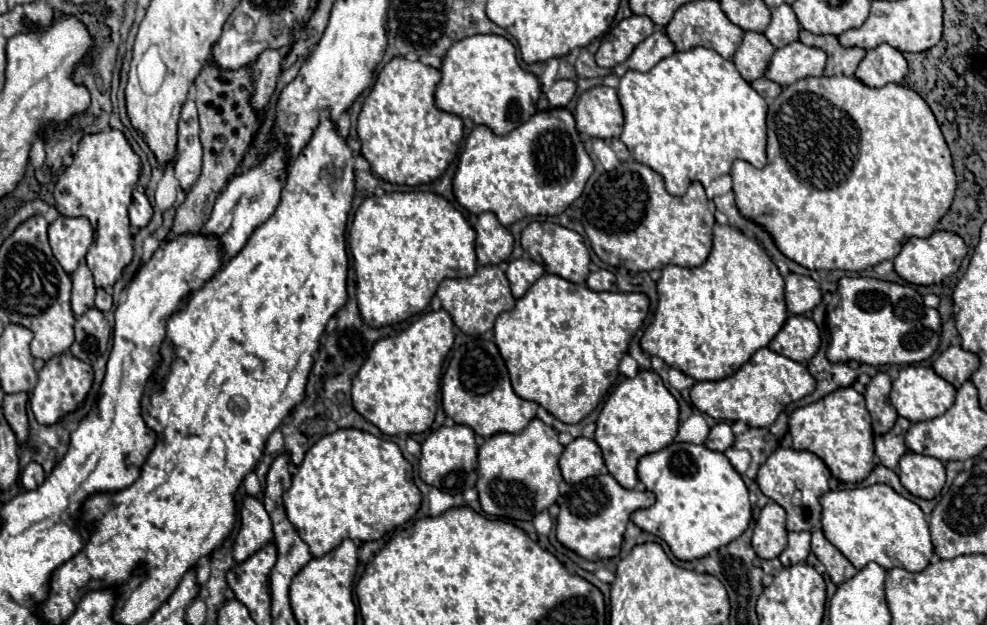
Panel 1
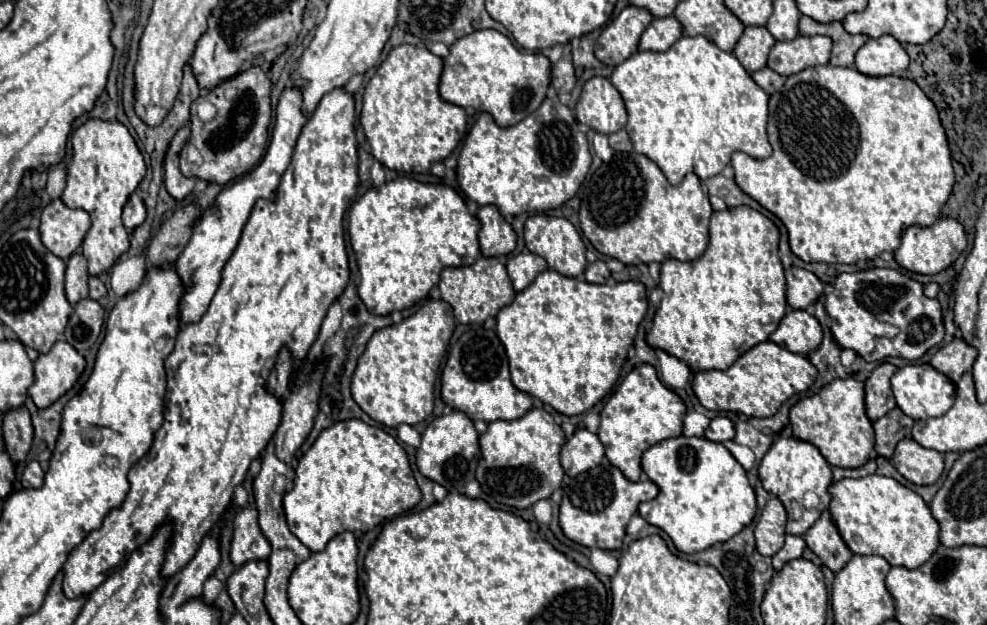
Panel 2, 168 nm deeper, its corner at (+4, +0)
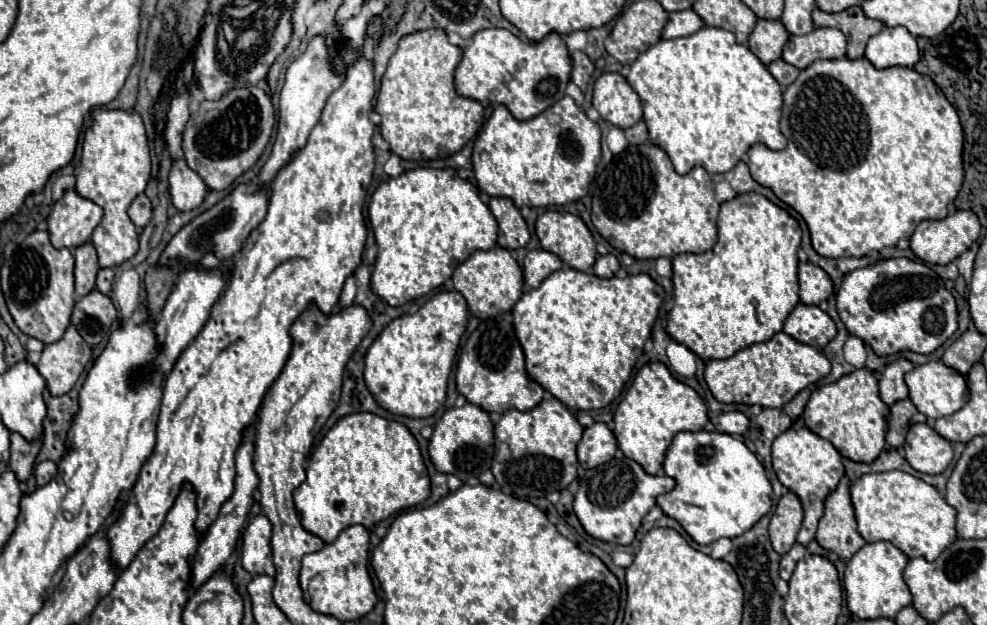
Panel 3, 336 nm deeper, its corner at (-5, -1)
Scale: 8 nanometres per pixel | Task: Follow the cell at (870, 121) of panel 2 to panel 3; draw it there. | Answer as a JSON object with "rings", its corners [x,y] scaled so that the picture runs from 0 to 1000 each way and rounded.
{"rings":[[[878,93],[870,96],[828,96],[812,118],[807,128],[797,138],[793,147],[793,186],[791,186],[791,211],[797,221],[797,234],[791,243],[783,243],[771,230],[763,230],[759,237],[759,275],[765,291],[779,301],[791,323],[801,330],[805,339],[810,339],[820,365],[824,400],[830,410],[836,413],[872,413],[880,406],[882,400],[893,400],[897,394],[907,394],[913,381],[921,384],[929,355],[933,352],[953,352],[959,346],[961,326],[966,326],[968,314],[974,304],[976,294],[976,230],[972,230],[972,221],[976,221],[976,208],[972,198],[972,186],[966,176],[966,170],[959,163],[959,157],[949,144],[947,131],[941,122],[935,122],[927,115],[925,109],[905,106],[897,112],[889,112]]]}

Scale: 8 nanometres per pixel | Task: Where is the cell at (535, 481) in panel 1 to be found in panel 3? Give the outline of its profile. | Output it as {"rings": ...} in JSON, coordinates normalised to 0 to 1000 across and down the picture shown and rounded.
{"rings":[[[562,637],[550,640],[536,659],[516,656],[502,678],[502,701],[512,707],[518,720],[518,736],[499,742],[497,755],[512,790],[528,800],[550,797],[556,787],[572,784],[585,762],[585,726],[583,714],[589,704],[591,685],[583,666]]]}

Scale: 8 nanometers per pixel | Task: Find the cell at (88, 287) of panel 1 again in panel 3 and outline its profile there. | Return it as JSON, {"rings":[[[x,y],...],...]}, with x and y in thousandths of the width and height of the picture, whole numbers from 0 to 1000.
{"rings":[[[92,390],[76,397],[74,406],[76,406],[76,470],[84,477],[96,464],[96,442],[100,435],[98,406]]]}

